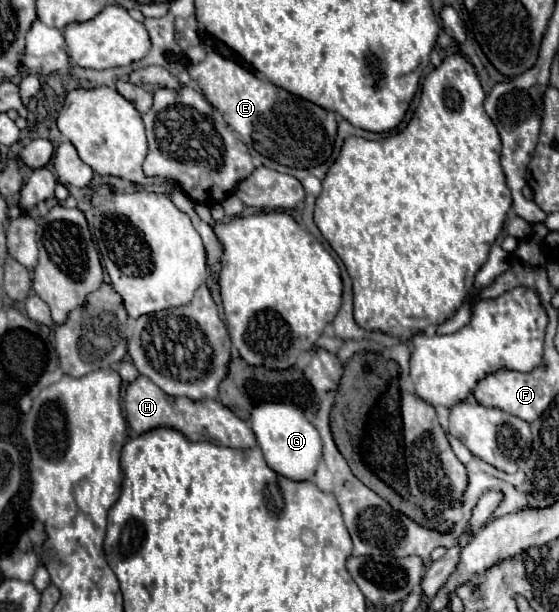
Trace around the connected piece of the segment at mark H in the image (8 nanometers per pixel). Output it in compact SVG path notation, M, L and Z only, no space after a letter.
M138 376L128 388L124 396L126 418L134 434L144 434L154 428L174 428L184 434L190 442L214 442L236 450L248 450L256 446L256 438L252 428L240 420L232 410L222 406L216 400L192 402L190 398L174 398L162 392L150 378Z

